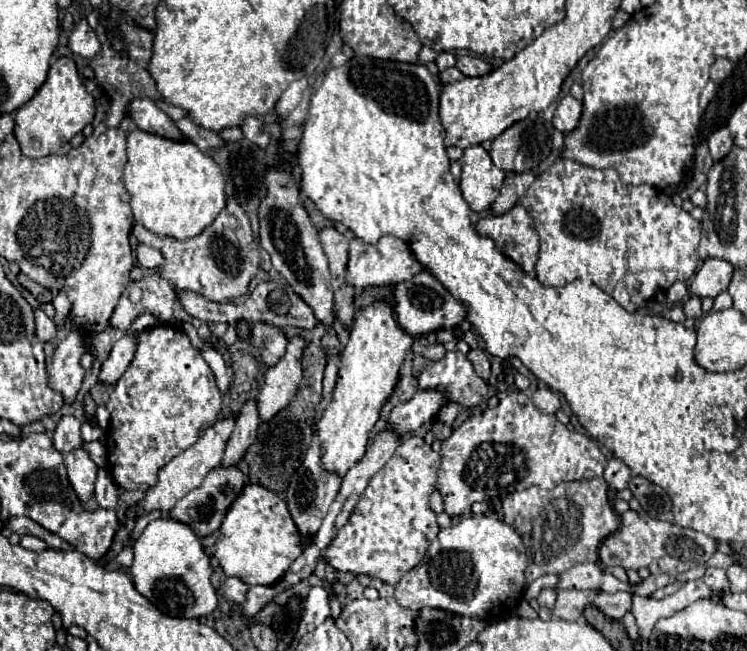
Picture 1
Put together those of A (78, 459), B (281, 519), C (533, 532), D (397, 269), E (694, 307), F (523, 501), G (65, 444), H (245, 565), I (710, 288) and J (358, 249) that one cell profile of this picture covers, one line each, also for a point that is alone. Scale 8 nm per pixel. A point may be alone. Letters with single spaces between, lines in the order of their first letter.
A
B H
C F
D J
E
G
I

